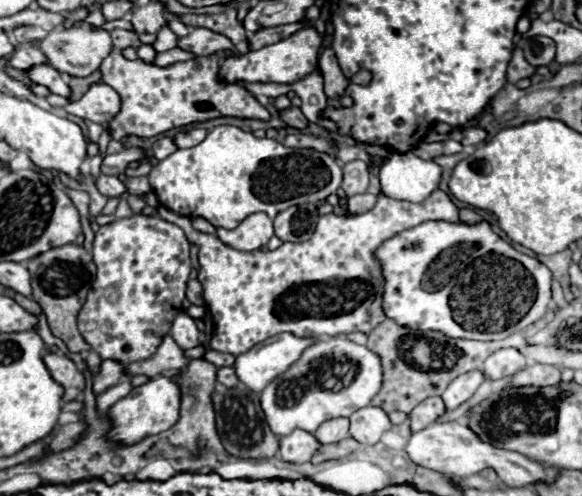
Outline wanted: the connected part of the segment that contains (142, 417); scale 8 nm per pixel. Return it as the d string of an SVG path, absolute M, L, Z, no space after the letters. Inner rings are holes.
M158 376L148 380L146 384L134 388L126 398L118 400L108 412L114 420L114 430L110 432L110 440L122 444L134 444L150 434L160 434L176 424L180 418L180 384L170 376Z

